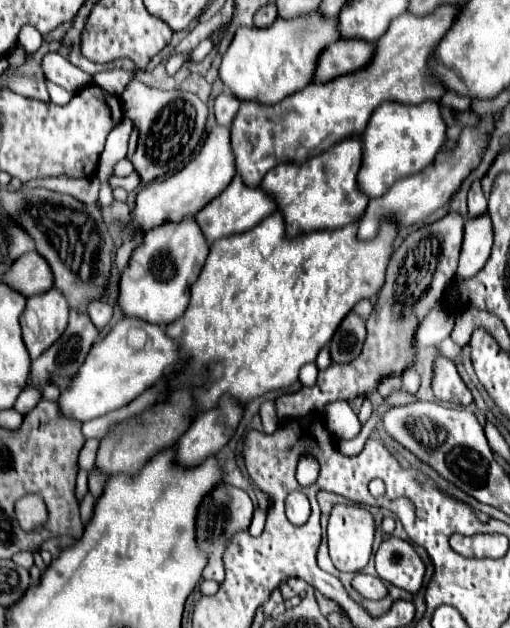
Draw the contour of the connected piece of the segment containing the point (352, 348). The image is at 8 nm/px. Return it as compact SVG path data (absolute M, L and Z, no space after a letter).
M353 311L343 319L337 333L329 343L331 361L333 363L349 363L353 361L363 347L365 341L365 321L357 317Z

